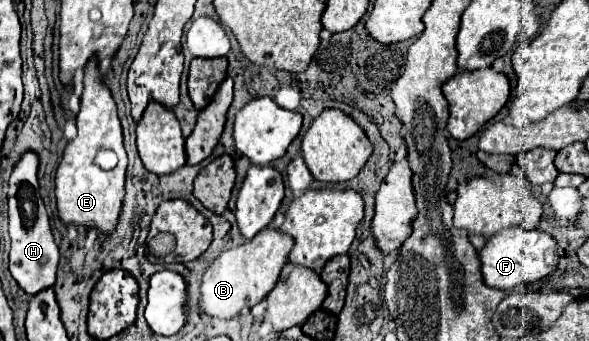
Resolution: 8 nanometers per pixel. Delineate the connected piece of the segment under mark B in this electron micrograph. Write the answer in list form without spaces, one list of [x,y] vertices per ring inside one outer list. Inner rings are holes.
[[[264,228],[260,234],[256,234],[252,240],[246,240],[242,246],[220,252],[202,276],[198,302],[200,310],[210,318],[230,320],[240,310],[258,304],[278,282],[280,270],[288,258],[288,250],[292,250],[292,238],[284,238],[280,230]]]

